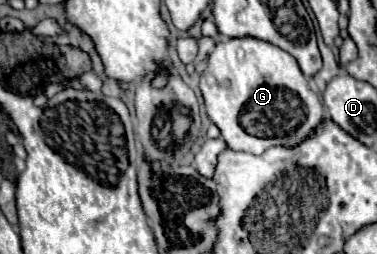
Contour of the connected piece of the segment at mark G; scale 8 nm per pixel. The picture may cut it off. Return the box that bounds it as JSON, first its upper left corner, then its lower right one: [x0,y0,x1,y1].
[200,37,324,155]

